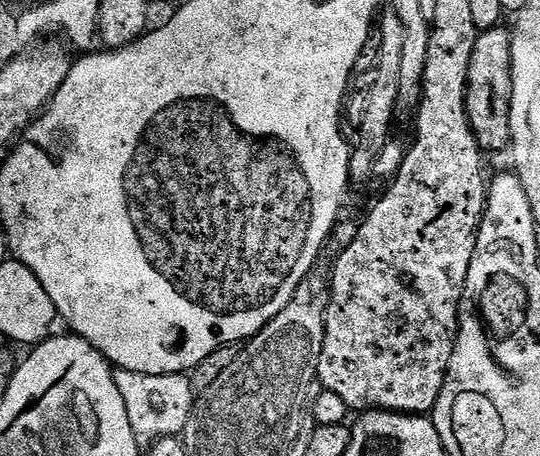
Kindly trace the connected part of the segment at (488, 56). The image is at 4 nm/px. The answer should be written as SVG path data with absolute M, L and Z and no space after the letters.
M497 27L479 32L478 42L472 51L472 63L466 84L466 110L474 138L487 154L498 153L511 144L509 113L513 95L513 75L511 73L511 30Z

